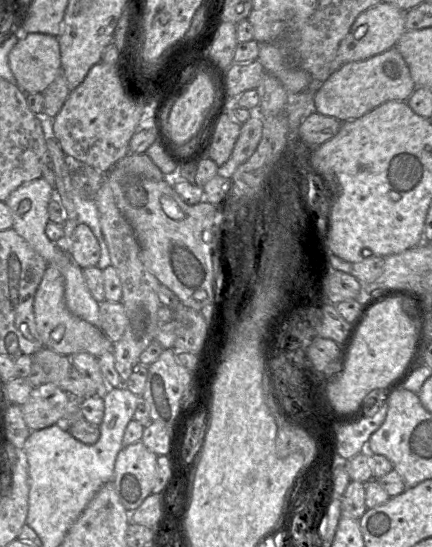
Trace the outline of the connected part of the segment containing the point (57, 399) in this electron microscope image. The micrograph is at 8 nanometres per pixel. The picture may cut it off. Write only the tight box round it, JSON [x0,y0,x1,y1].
[21,382,68,431]

